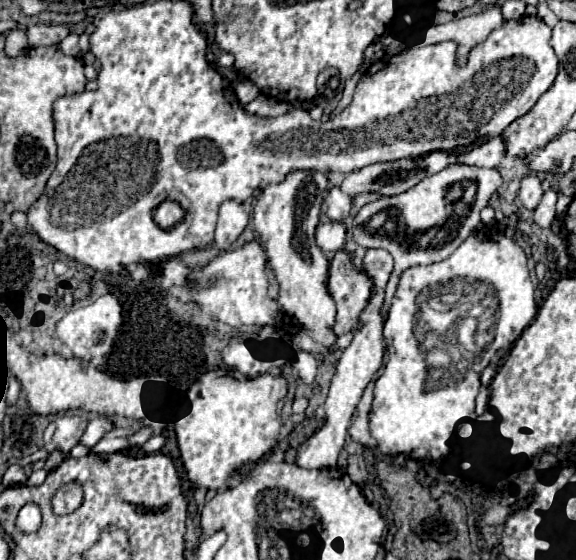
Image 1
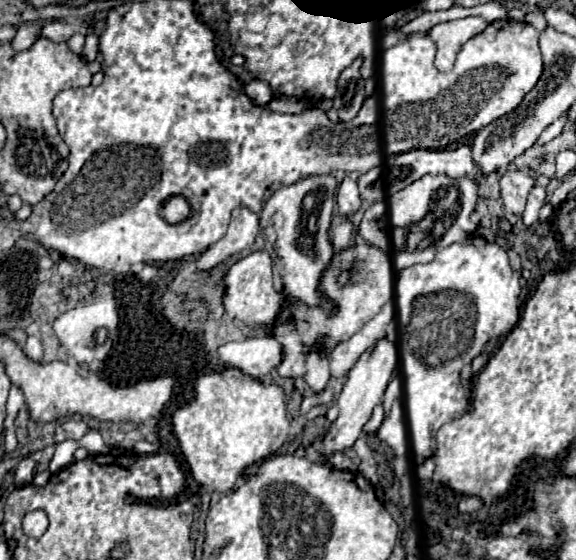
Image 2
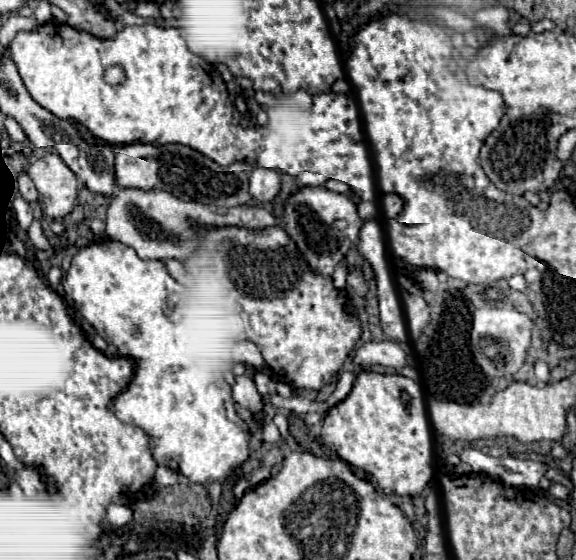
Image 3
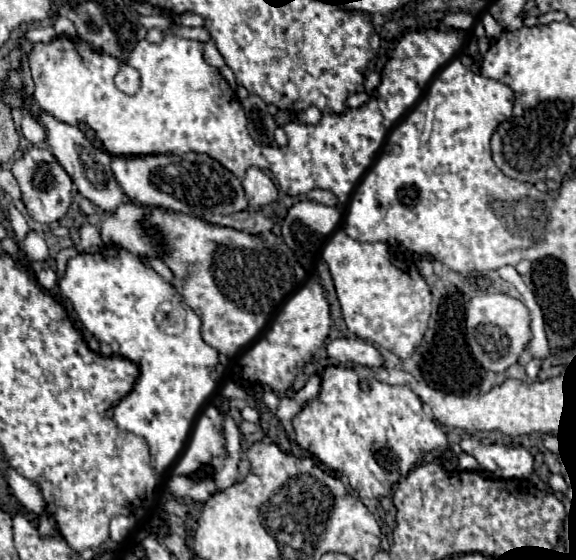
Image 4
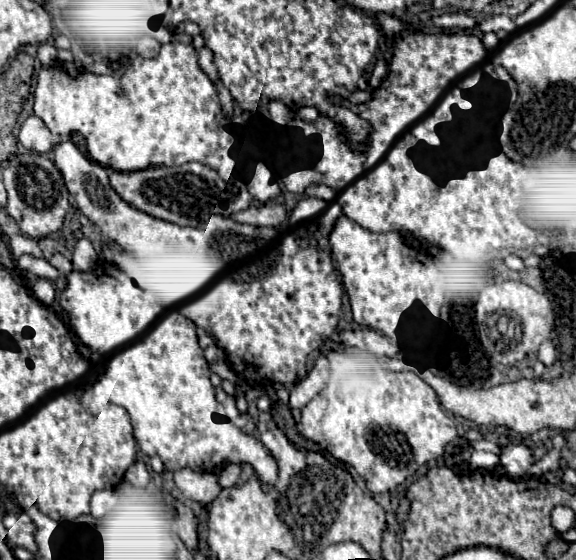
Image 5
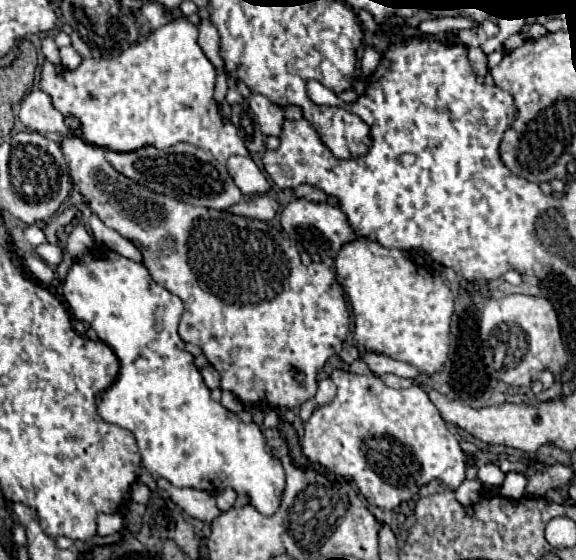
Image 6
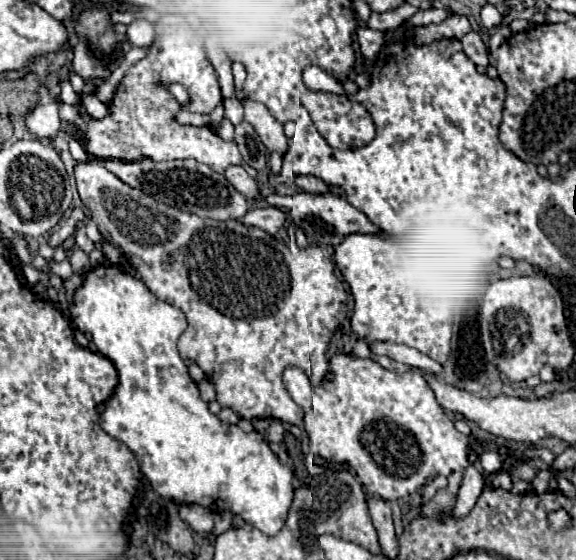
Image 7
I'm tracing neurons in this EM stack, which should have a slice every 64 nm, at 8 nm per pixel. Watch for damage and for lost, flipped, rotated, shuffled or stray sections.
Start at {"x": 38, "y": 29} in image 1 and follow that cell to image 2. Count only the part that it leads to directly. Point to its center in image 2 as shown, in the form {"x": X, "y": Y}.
{"x": 59, "y": 32}

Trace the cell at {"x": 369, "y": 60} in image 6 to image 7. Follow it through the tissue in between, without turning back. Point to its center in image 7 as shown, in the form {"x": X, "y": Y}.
{"x": 372, "y": 42}

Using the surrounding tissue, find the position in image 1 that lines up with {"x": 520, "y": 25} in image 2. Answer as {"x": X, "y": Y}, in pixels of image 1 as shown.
{"x": 534, "y": 24}

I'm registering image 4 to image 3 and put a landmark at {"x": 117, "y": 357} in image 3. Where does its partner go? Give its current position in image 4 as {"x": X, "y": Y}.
{"x": 112, "y": 364}

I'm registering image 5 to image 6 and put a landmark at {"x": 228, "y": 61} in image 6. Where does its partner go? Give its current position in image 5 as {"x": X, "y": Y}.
{"x": 232, "y": 81}

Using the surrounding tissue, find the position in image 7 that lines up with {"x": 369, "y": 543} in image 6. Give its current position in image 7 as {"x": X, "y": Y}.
{"x": 368, "y": 530}

